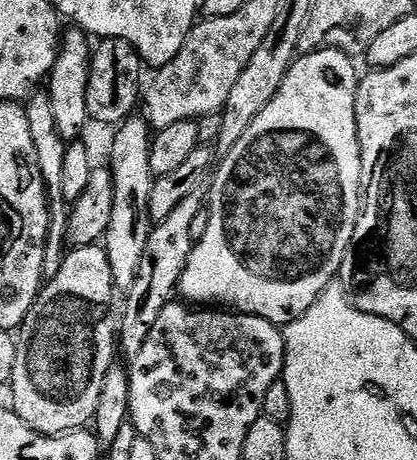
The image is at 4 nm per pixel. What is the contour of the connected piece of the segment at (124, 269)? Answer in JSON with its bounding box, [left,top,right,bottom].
[101,117,157,292]

